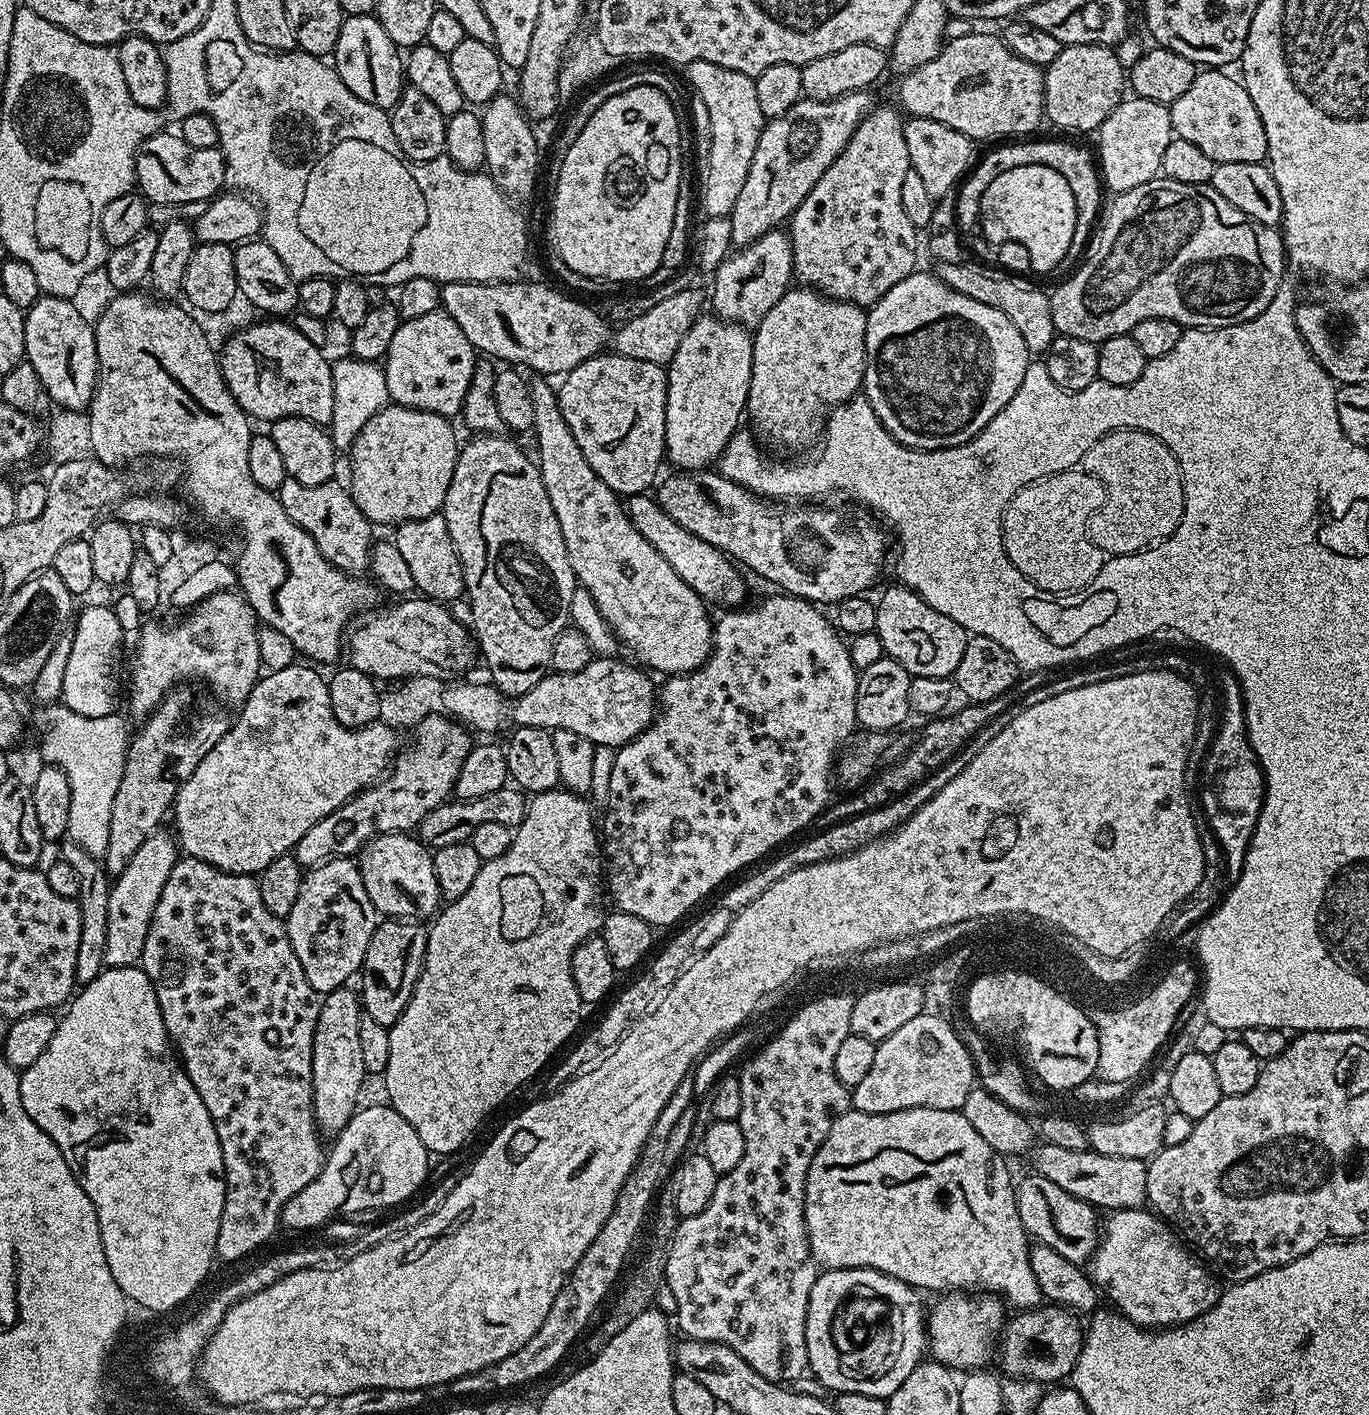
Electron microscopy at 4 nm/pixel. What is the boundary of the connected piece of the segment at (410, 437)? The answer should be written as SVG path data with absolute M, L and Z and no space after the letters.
M389 403L387 408L383 408L378 414L374 414L374 418L370 418L370 422L366 422L366 426L362 426L358 438L352 443L350 449L350 455L352 455L352 484L350 483L350 491L358 510L362 510L362 514L366 514L366 518L371 520L373 525L392 524L391 526L399 526L405 524L407 520L421 520L427 516L435 516L443 509L446 490L450 490L450 478L454 478L456 459L460 457L460 448L458 443L456 444L456 432L452 429L452 424L453 421L447 416L439 416L426 410Z

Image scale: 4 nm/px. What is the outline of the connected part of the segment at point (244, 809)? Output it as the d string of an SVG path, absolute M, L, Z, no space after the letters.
M297 662L286 666L286 670L261 675L260 679L256 681L256 685L250 690L248 697L244 699L243 705L239 709L240 717L237 720L235 717L231 721L228 732L222 734L218 746L214 746L214 750L210 750L210 754L206 754L206 758L202 758L202 762L198 762L198 770L194 770L194 774L190 774L190 778L186 778L186 782L178 790L170 809L170 820L176 823L174 835L179 851L184 856L198 858L210 866L221 868L223 872L259 874L266 866L270 866L270 862L274 862L274 858L289 855L295 849L298 838L302 838L302 834L306 834L306 830L310 830L310 826L314 826L314 822L322 822L322 818L326 818L326 814L334 814L334 810L341 808L347 800L352 800L358 793L369 788L371 784L375 784L387 773L398 751L397 729L381 722L367 724L364 728L342 726L342 722L338 722L338 718L334 718L334 710L330 706L328 680L320 677L315 672L315 670L317 671L315 667L303 663Z

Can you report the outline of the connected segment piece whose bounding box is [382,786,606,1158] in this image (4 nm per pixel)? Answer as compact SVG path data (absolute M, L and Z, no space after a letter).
M560 786L550 792L535 793L528 800L528 813L520 827L515 829L510 850L506 850L502 858L483 861L478 870L478 878L474 878L470 890L466 890L462 898L445 903L431 921L432 929L428 932L428 941L424 944L422 954L422 972L414 986L414 994L410 994L410 1002L406 1002L406 1010L402 1010L398 1022L394 1022L388 1029L390 1062L386 1062L382 1083L388 1091L387 1103L398 1114L402 1114L410 1126L414 1126L414 1134L422 1138L422 1146L426 1146L429 1153L436 1155L437 1152L440 1158L447 1157L447 1152L458 1151L479 1130L480 1123L511 1092L518 1091L531 1076L538 1075L543 1070L544 1063L575 1034L576 1027L580 1024L582 1005L572 977L572 955L581 942L603 929L606 915L606 908L600 905L602 840L598 835L597 817L596 820L592 817L591 806L593 807L583 795Z

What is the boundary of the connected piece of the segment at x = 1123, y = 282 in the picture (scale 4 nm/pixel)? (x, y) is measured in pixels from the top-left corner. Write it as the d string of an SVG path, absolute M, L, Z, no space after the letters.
M1157 178L1146 182L1142 186L1134 186L1134 190L1126 190L1115 197L1116 201L1112 205L1103 209L1098 223L1089 239L1087 249L1079 261L1076 273L1069 280L1064 280L1056 289L1050 292L1050 310L1054 318L1054 326L1061 336L1070 338L1082 338L1086 342L1094 345L1101 345L1105 340L1115 336L1127 336L1146 318L1170 318L1170 322L1178 322L1181 329L1185 328L1225 328L1246 322L1266 306L1276 297L1276 292L1285 283L1284 264L1286 265L1286 253L1284 251L1284 237L1276 228L1266 226L1262 222L1254 222L1242 214L1242 210L1230 206L1218 190L1212 188L1211 183L1187 184L1186 182L1174 182Z

